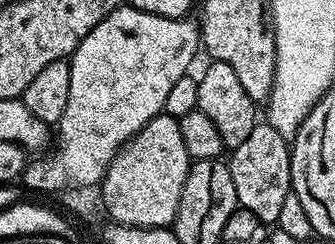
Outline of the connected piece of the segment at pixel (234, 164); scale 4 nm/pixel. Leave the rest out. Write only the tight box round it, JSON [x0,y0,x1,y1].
[228,123,292,226]

